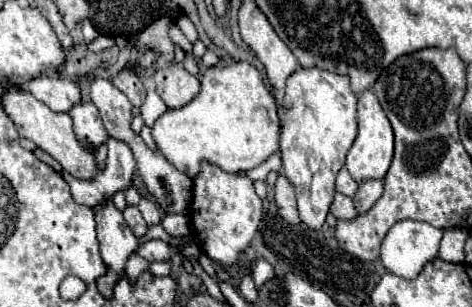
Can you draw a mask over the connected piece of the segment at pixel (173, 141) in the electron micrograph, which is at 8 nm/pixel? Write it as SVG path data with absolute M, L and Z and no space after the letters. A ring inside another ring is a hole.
M235 61L227 67L209 67L201 77L199 95L181 109L167 111L163 117L159 117L151 133L165 159L173 163L181 173L187 173L187 177L195 177L199 173L201 161L219 165L227 173L249 171L279 151L279 103L267 89L261 73L247 61Z

